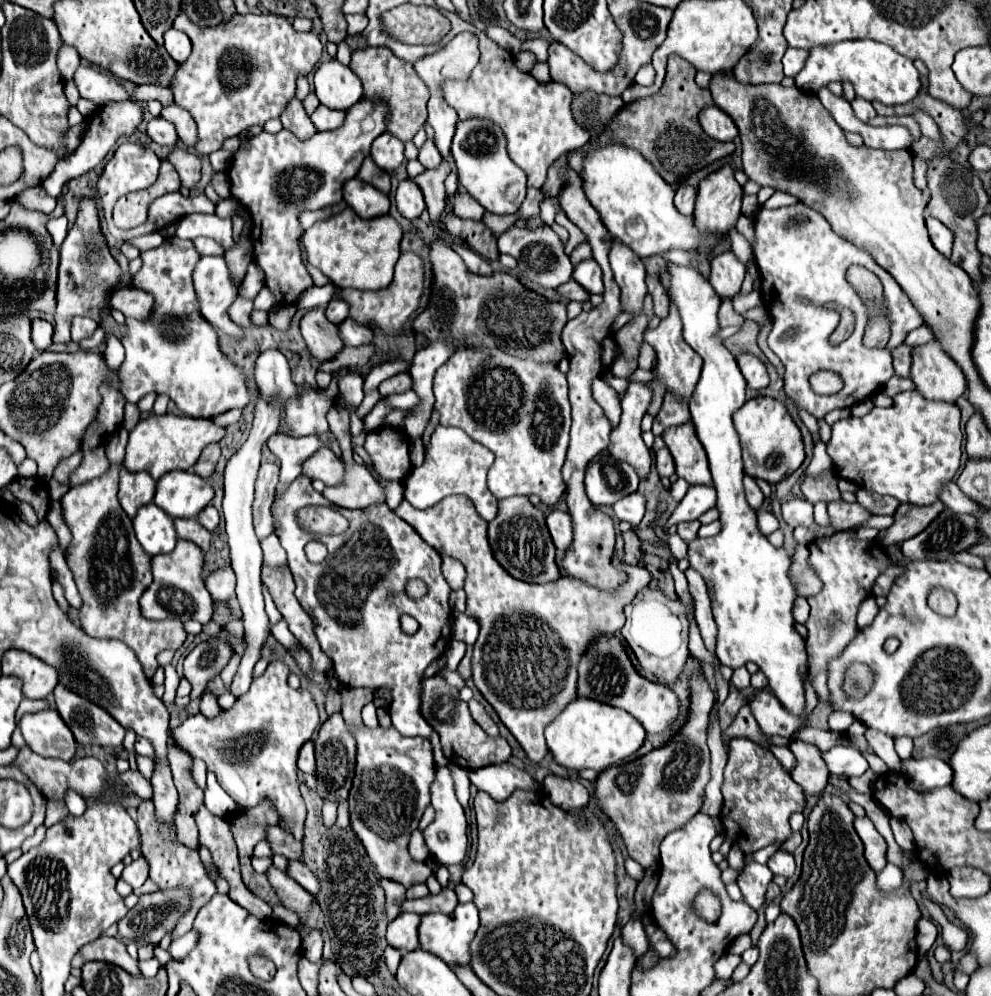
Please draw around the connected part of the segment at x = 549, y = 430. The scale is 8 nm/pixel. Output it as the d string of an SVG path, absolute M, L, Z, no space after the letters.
M458 348L448 358L448 362L444 362L434 374L434 408L440 414L442 426L462 428L466 434L470 434L470 438L478 440L480 444L488 442L486 448L496 454L494 466L488 472L488 488L498 500L516 494L536 494L542 498L544 504L552 506L564 492L560 470L564 466L570 444L572 418L566 388L566 374L558 370L558 364L510 356L500 348Z

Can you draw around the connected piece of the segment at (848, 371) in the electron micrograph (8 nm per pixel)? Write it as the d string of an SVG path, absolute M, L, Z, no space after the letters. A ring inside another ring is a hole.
M802 202L778 210L760 208L754 216L754 230L754 260L762 278L762 302L772 316L768 346L786 368L784 392L814 418L824 420L824 416L834 408L850 408L872 396L876 390L882 390L882 386L894 376L890 348L902 344L910 330L924 324L910 298L898 288L898 284L894 284L894 280L890 280L890 274L880 268L866 250L840 238L826 218ZM800 218L806 220L798 222ZM852 264L864 266L880 278L884 288L880 308L872 308L846 280L846 272ZM802 298L806 298L808 304L804 304ZM830 304L848 308L854 314L854 332L838 346L832 346L828 340L840 320L838 308L830 308ZM874 318L884 318L890 324L890 340L886 350L870 350L862 344L864 330ZM818 370L834 370L842 376L844 388L840 394L820 396L810 388L808 378Z

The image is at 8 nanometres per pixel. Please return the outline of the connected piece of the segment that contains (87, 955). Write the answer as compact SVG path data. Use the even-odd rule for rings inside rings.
M100 936L98 940L82 946L76 956L72 958L72 968L82 968L90 960L102 960L108 964L116 964L122 970L126 970L130 976L142 976L138 968L138 960L134 960L128 952L122 940Z

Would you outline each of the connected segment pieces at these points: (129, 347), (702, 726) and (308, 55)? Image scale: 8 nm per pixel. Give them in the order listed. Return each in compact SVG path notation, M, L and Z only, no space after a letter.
M176 236L166 238L160 248L146 250L140 254L140 258L142 258L142 268L132 276L132 286L152 294L154 308L146 320L126 318L126 334L122 336L126 358L120 366L120 376L122 376L120 392L124 394L124 398L128 402L138 402L142 396L150 392L166 394L170 400L176 402L180 412L192 418L214 418L232 408L244 408L250 402L250 390L246 384L244 370L220 350L216 330L204 320L198 308L198 298L192 284L192 272L196 262L200 260L200 254L194 248L192 240L178 240Z
M696 678L692 682L690 720L664 748L652 750L640 760L624 766L610 766L600 772L596 780L596 794L600 808L616 824L632 860L650 868L658 862L658 848L666 834L684 826L702 806L704 788L710 780L710 752L706 744L708 714L716 698L708 688L708 682Z
M180 8L174 20L174 28L188 34L192 42L192 54L184 64L180 64L180 70L172 84L172 92L174 102L188 110L198 124L198 154L210 154L222 148L226 138L238 136L244 128L256 124L264 126L264 122L268 122L270 118L278 118L282 108L286 108L296 92L296 76L312 72L322 56L322 44L314 32L296 32L290 20L276 14L236 14L224 24L202 28L188 18L184 8Z

